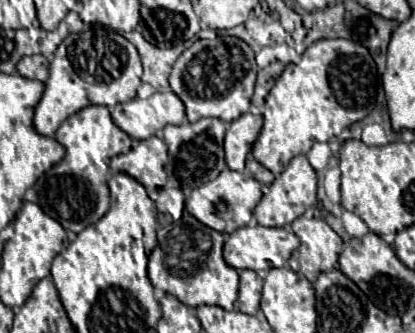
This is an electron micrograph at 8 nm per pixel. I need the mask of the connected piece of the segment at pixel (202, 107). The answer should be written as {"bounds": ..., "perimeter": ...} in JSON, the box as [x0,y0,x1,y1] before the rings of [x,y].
{"bounds":[169,35,257,123],"perimeter":[[[223,35],[215,41],[197,39],[189,49],[185,49],[173,65],[169,85],[183,101],[187,109],[187,119],[191,123],[201,117],[217,117],[231,123],[249,111],[255,75],[257,65],[253,49],[237,37]]]}

